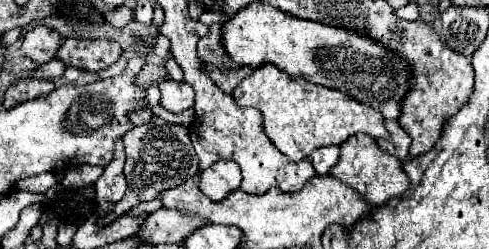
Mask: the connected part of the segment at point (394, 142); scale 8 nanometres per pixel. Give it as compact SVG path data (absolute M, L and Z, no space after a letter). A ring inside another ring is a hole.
M385 120L385 128L389 130L391 138L389 140L377 140L377 144L397 156L401 162L405 162L405 158L409 156L409 144L411 144L411 138L407 134L403 134L403 128L397 124L397 120Z

